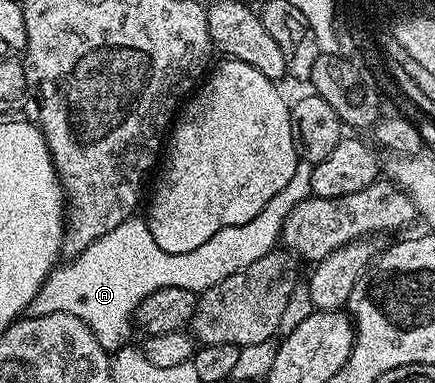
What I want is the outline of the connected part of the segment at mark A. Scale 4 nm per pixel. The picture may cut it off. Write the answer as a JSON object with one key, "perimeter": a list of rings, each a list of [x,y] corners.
{"perimeter":[[[297,161],[290,184],[286,184],[286,188],[282,188],[282,192],[278,192],[278,196],[274,196],[274,200],[270,200],[270,204],[266,204],[266,208],[262,208],[254,220],[214,232],[214,236],[210,236],[206,244],[194,248],[194,252],[162,252],[162,248],[154,244],[154,236],[150,236],[147,221],[140,216],[130,217],[118,224],[114,232],[94,240],[94,244],[68,260],[65,266],[57,265],[42,288],[38,288],[27,313],[46,316],[54,312],[66,312],[70,316],[78,316],[82,324],[94,332],[104,350],[120,350],[133,341],[134,315],[146,296],[162,288],[206,291],[226,280],[226,276],[234,276],[234,272],[250,268],[254,260],[262,260],[262,256],[277,249],[286,216],[290,216],[293,208],[310,196],[309,173],[309,163]]]}

